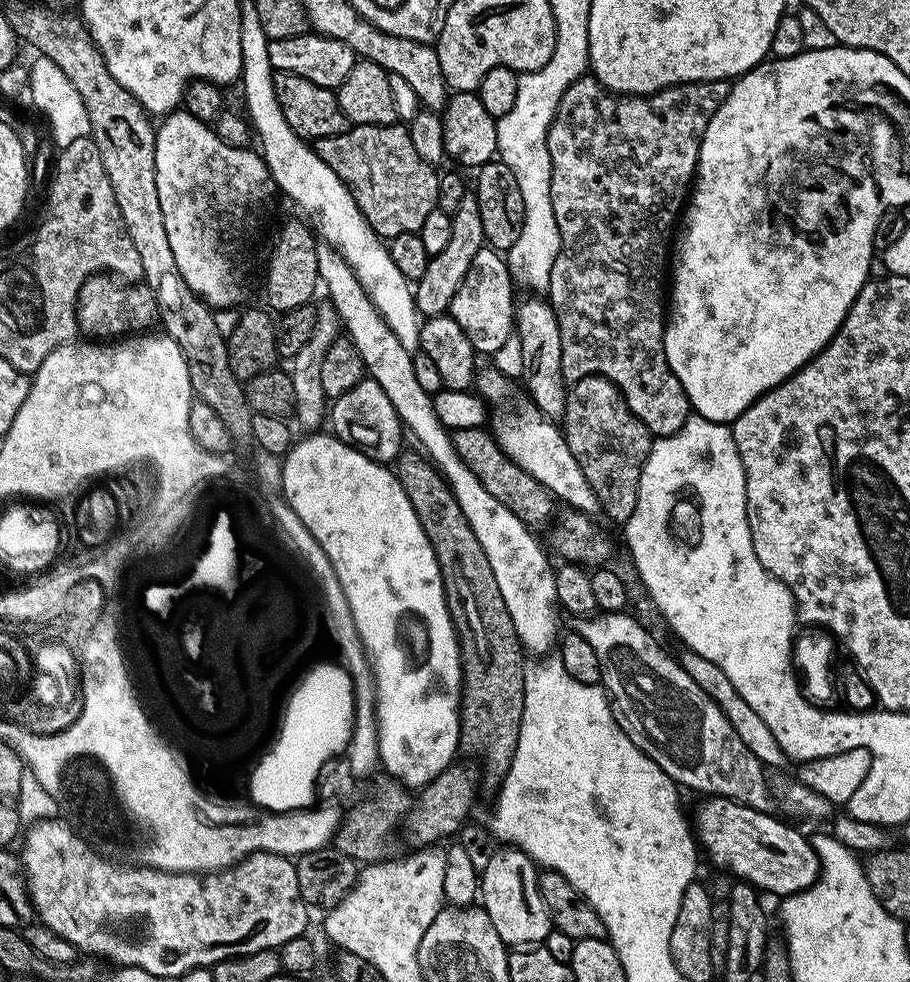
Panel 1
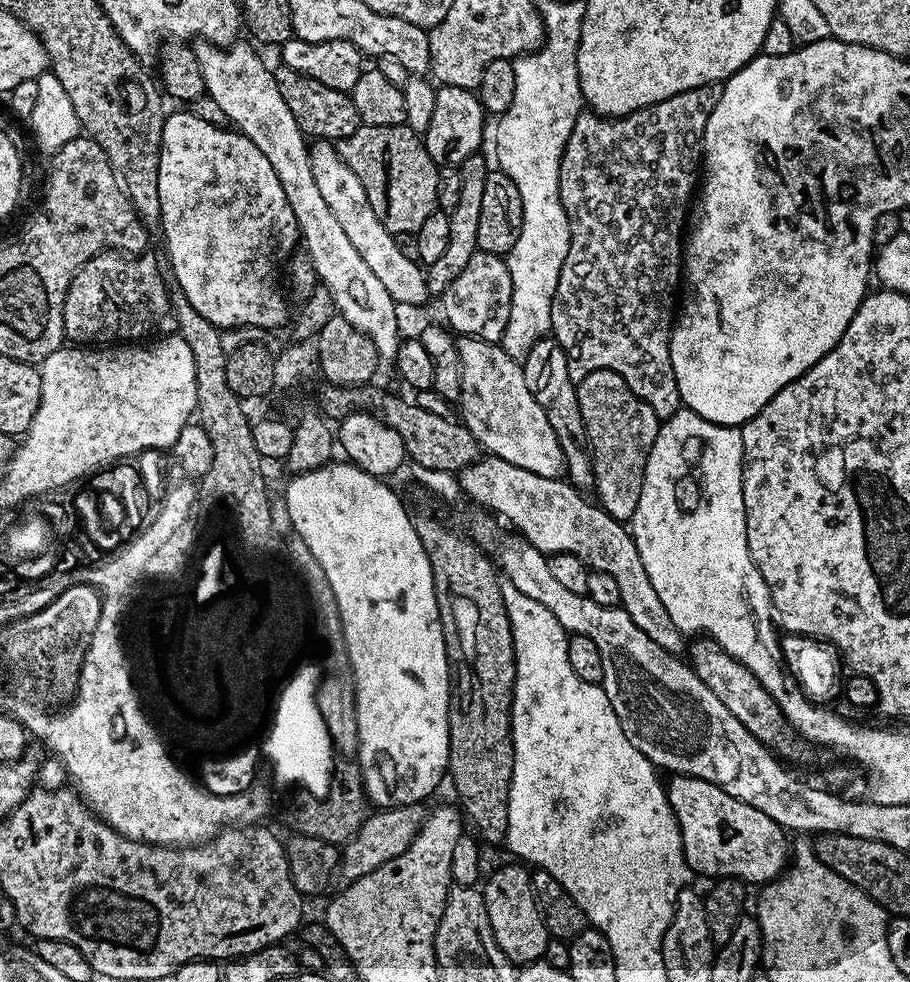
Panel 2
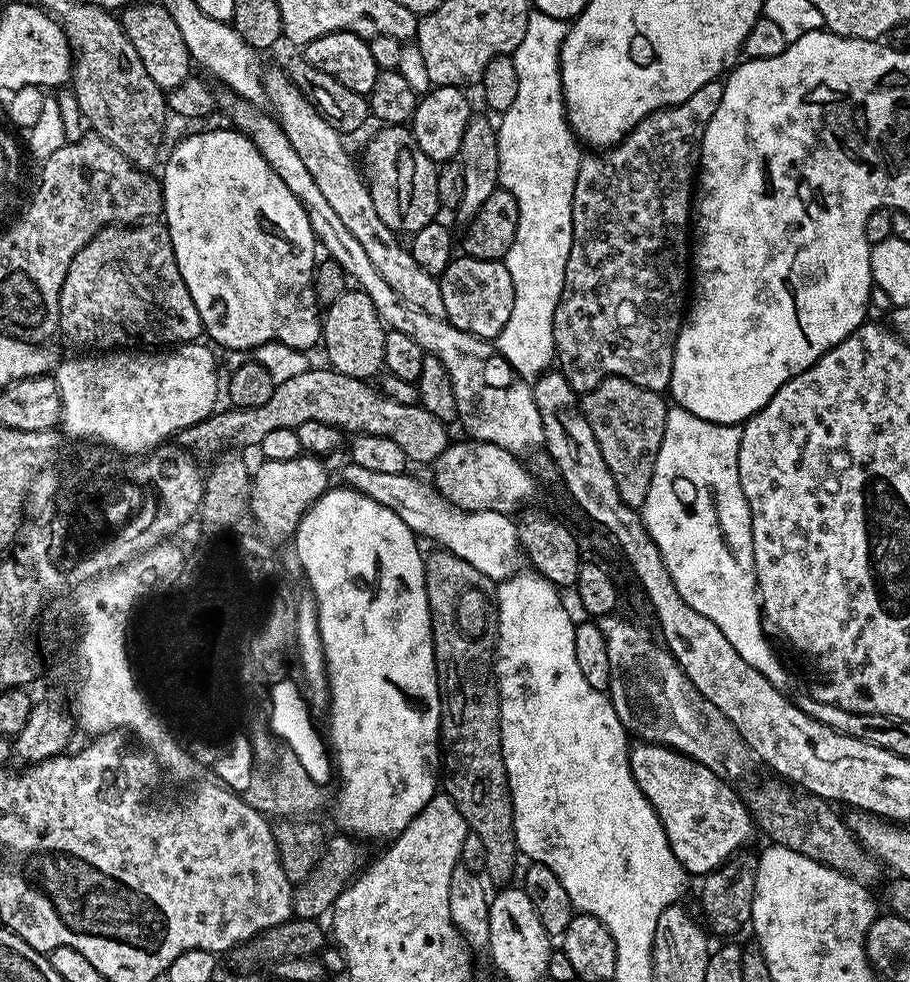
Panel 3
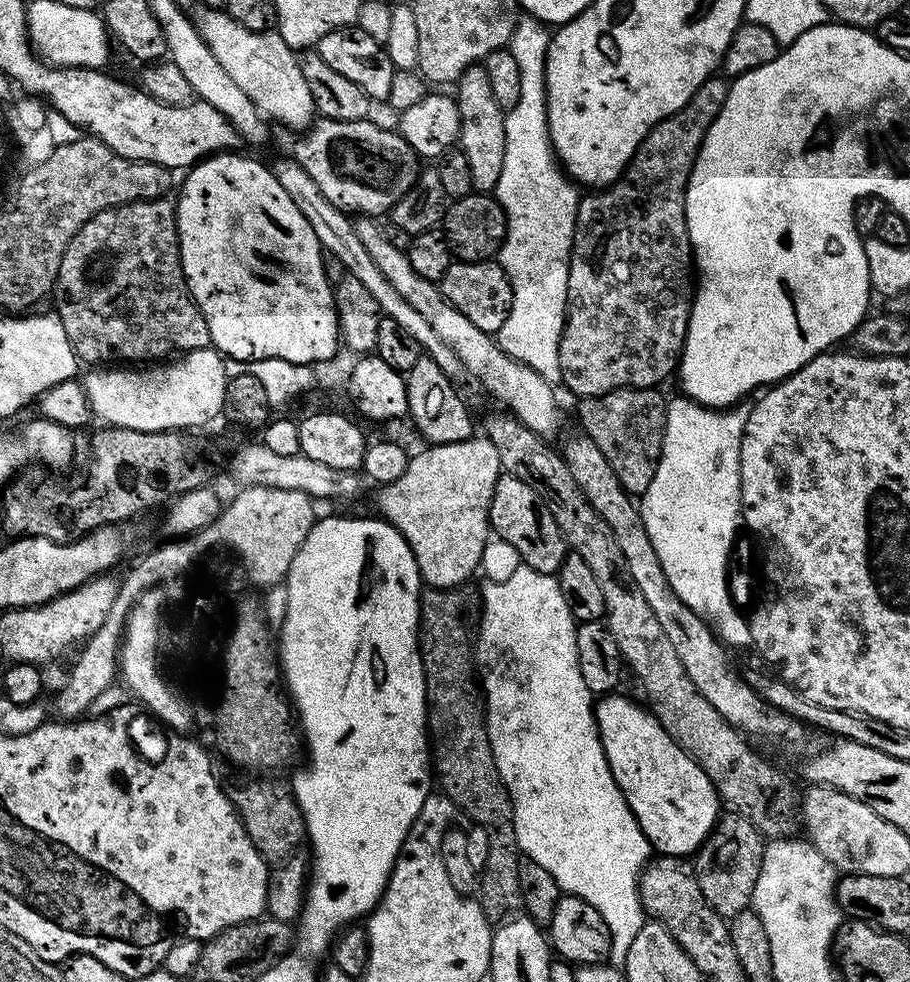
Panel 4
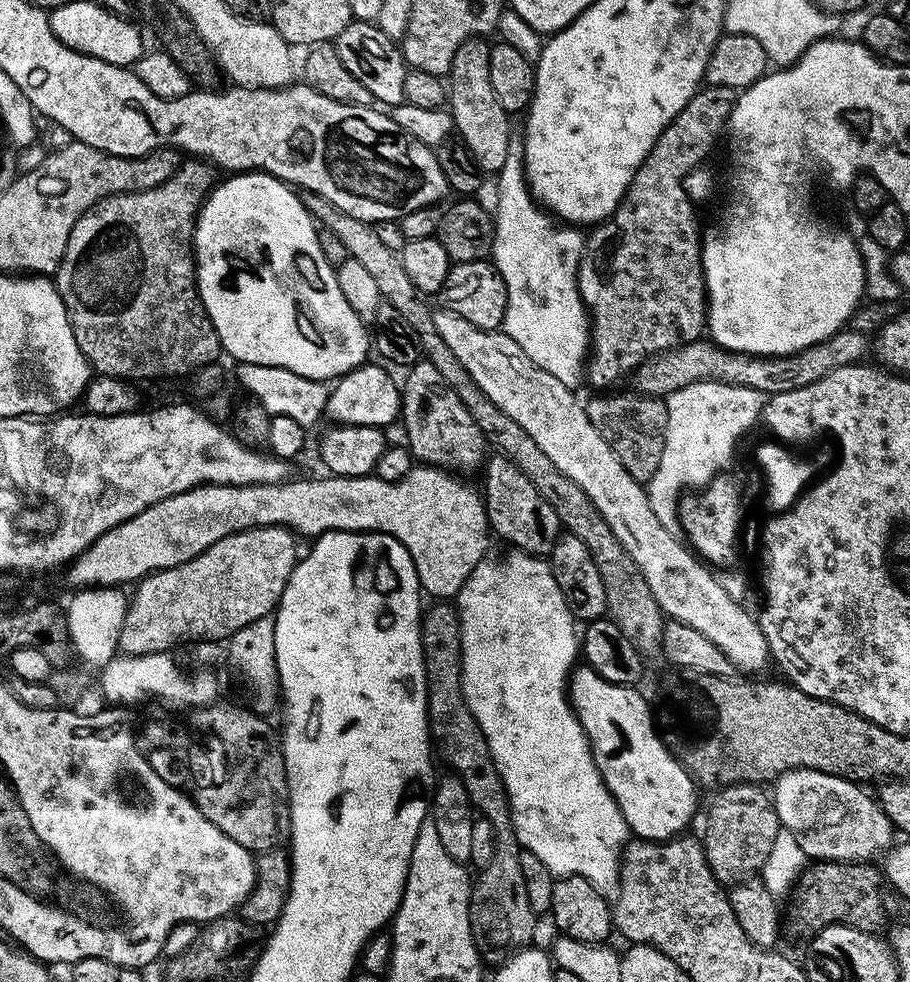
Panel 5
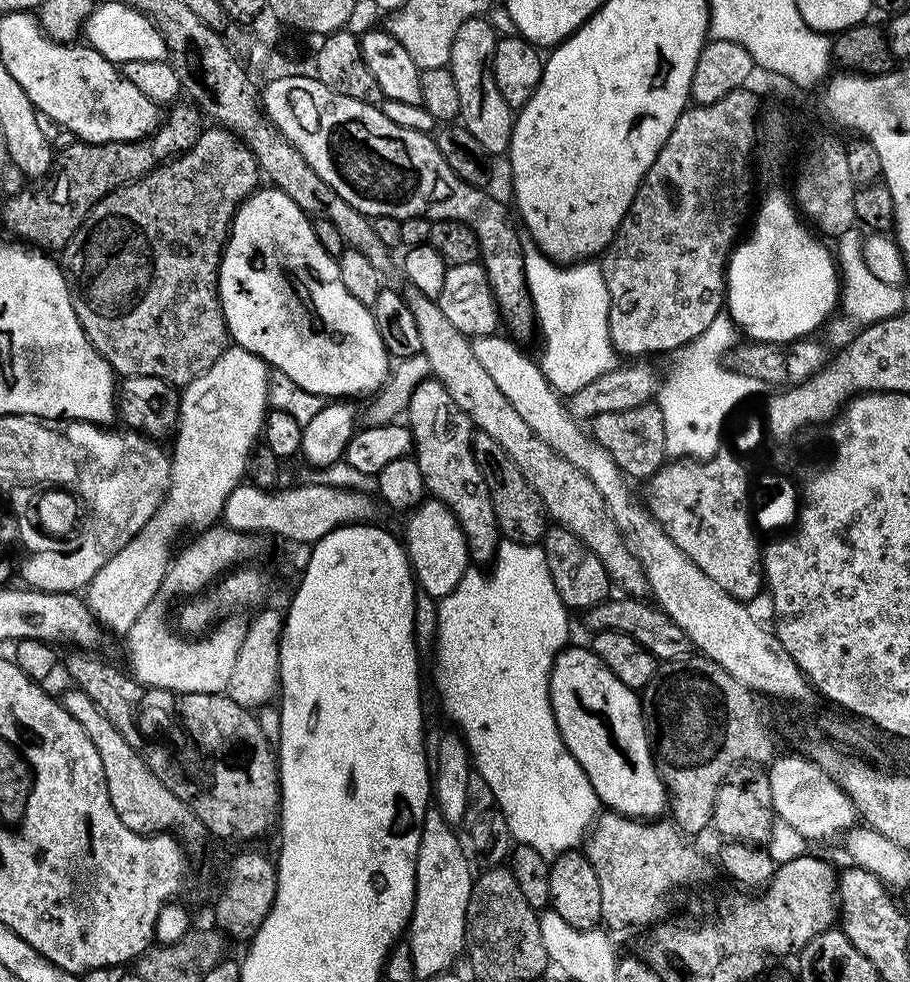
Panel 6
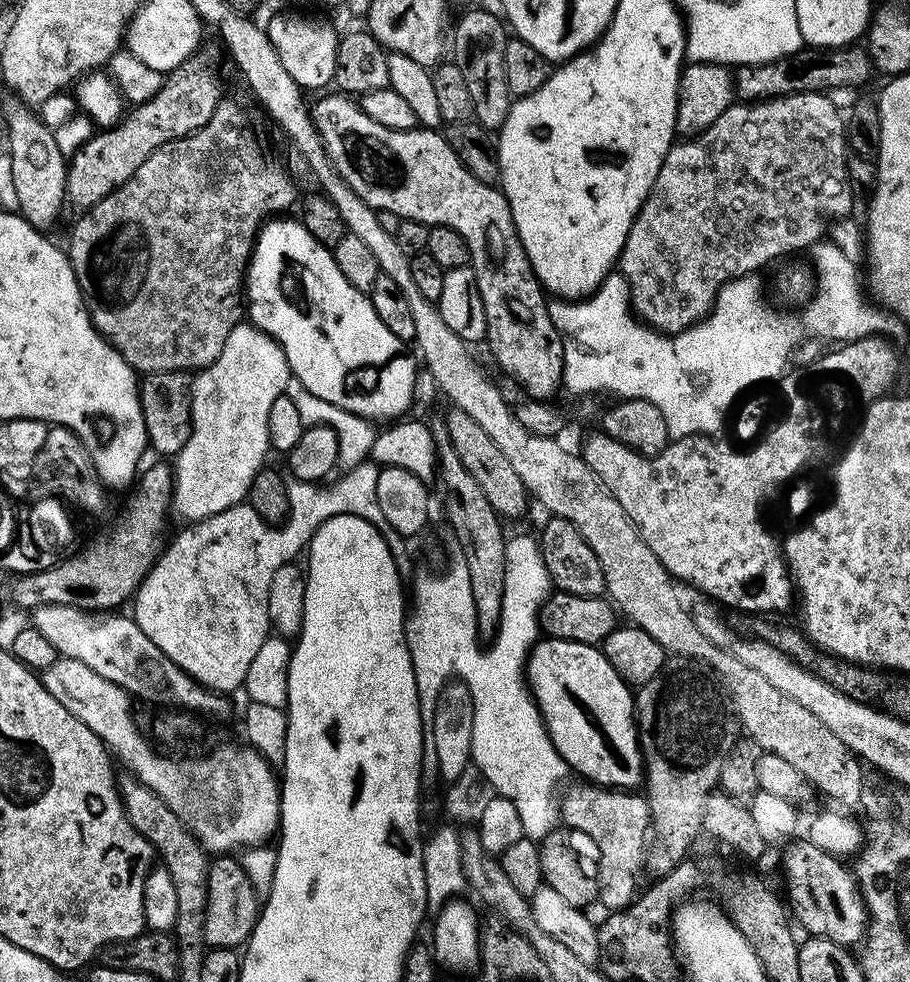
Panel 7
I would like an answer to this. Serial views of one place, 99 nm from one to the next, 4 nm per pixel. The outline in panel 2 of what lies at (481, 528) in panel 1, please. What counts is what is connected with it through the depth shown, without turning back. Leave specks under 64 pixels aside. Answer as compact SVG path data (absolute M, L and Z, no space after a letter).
M207 42L195 45L198 66L202 66L204 91L218 102L228 124L250 138L250 142L266 154L270 166L274 166L274 174L278 174L278 182L282 190L286 190L286 202L290 202L290 210L294 210L303 247L314 262L319 283L330 290L337 313L374 342L374 350L378 350L381 361L395 361L402 339L396 300L386 294L386 286L382 286L370 271L370 266L362 262L362 254L354 250L342 225L334 219L330 206L326 206L322 193L318 191L318 182L314 182L314 170L310 170L310 148L304 131L298 126L294 114L290 114L290 106L286 106L282 90L278 90L273 69L268 69L263 58L255 52L257 49L248 44L237 42L230 50Z

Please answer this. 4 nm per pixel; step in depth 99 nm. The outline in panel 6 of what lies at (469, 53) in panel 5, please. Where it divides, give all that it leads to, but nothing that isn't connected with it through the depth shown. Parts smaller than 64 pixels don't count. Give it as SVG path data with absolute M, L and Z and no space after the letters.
M472 16L454 34L454 46L450 46L450 58L446 65L454 74L454 82L458 85L458 102L460 103L459 123L488 152L489 157L507 153L512 137L514 110L498 94L498 86L494 82L492 59L498 33L487 18Z

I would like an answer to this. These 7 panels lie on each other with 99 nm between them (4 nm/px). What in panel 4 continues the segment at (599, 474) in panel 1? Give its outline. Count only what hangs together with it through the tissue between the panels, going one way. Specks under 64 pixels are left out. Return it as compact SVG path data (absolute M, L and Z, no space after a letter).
M612 388L601 396L585 396L579 404L583 435L590 437L594 446L602 450L629 496L643 497L650 482L654 482L654 470L658 470L662 454L668 425L666 396L656 388Z

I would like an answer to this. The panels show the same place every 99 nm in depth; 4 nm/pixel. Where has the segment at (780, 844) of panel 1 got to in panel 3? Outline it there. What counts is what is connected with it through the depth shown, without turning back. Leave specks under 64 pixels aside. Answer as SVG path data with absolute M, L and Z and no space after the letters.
M637 743L628 757L634 782L638 782L650 806L654 806L685 873L692 875L693 872L697 878L707 876L737 855L751 838L754 821L747 803L732 789L735 787L714 774L714 770L660 744Z

